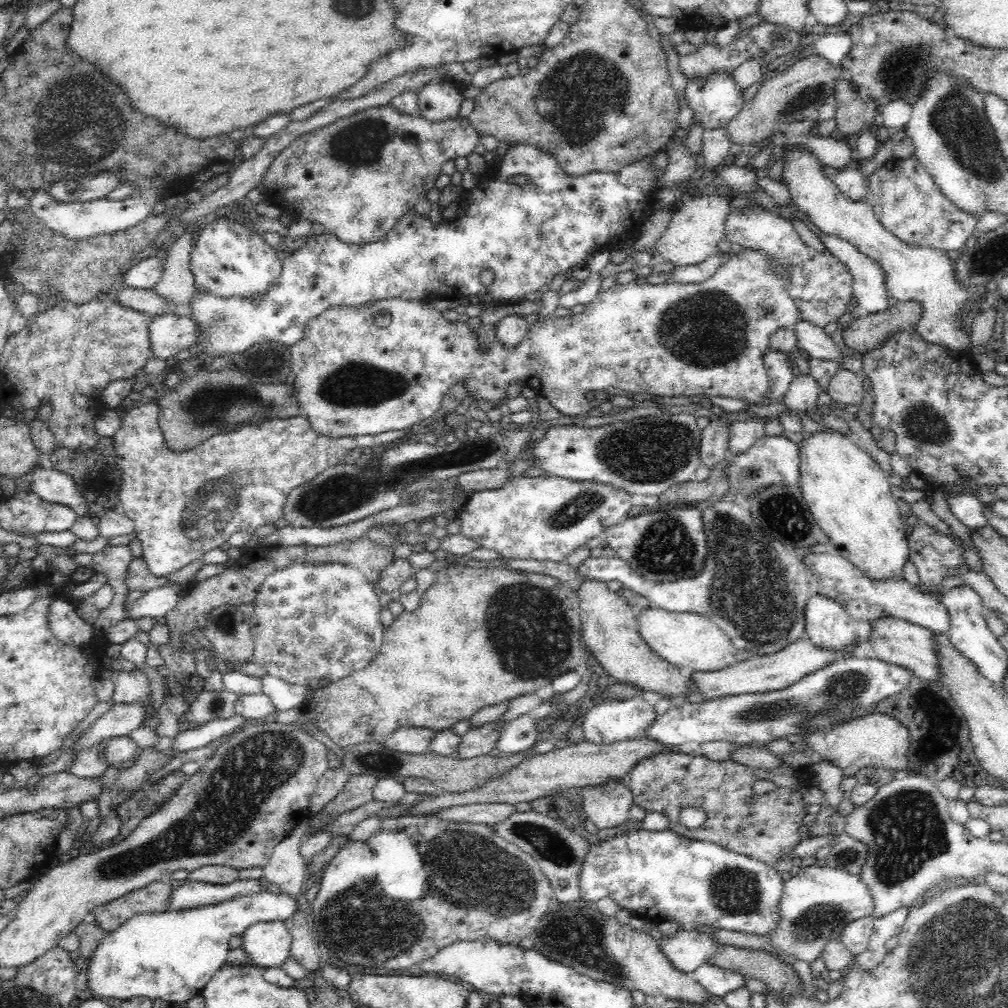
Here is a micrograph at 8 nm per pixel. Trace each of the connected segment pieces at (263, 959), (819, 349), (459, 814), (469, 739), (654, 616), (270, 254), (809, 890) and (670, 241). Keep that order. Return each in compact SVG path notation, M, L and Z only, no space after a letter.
M282 921L254 923L241 937L241 948L256 967L278 968L290 957L291 934Z
M802 319L793 327L795 337L798 339L798 347L806 351L809 356L818 360L841 361L844 356L832 337L824 333L824 328L814 326L811 322Z
M492 803L492 804L467 804L466 806L452 806L452 808L444 808L444 810L438 810L434 814L424 814L432 815L444 820L455 820L456 822L470 822L472 824L496 824L496 822L502 822L506 818L510 818L514 813L516 813L516 807L514 804L510 803Z
M499 721L480 726L480 728L471 728L469 732L461 736L456 754L452 756L458 759L471 759L486 755L493 748L497 748L496 742L503 728Z
M648 608L637 617L637 624L641 638L658 657L685 671L714 672L736 663L731 639L707 617Z
M217 213L203 222L188 262L194 275L195 290L210 291L220 297L240 295L253 299L275 283L282 270L280 252L269 246L260 233L251 231L224 213Z
M814 865L802 869L784 883L778 907L780 907L778 926L770 932L768 937L774 949L777 949L779 953L770 952L770 954L774 954L774 956L793 956L810 964L821 956L821 952L829 940L840 938L841 932L847 924L850 924L853 920L873 914L874 901L870 891L868 891L868 887L864 885L864 882L858 875L854 876L844 870L827 865Z
M712 194L701 195L683 202L677 211L673 211L666 230L662 232L663 236L655 243L655 250L675 267L700 264L717 254L719 243L725 236L724 226L726 216L730 212L730 201L731 198L726 195Z

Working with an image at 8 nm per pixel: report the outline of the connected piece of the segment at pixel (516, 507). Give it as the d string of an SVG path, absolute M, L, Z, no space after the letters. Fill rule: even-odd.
M550 474L514 477L502 488L474 492L458 510L461 522L459 532L480 541L480 547L495 550L502 558L565 562L572 550L585 545L590 538L602 537L605 528L626 518L632 506L630 497L624 489L594 481L575 481Z

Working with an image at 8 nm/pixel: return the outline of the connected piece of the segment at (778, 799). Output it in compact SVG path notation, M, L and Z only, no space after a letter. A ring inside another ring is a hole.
M664 749L657 755L643 758L636 763L635 767L630 770L628 778L635 804L647 812L659 812L666 816L669 820L668 829L685 837L719 844L722 848L727 848L754 860L761 860L761 862L774 867L778 860L788 857L801 841L798 830L803 825L802 819L807 814L806 808L809 804L802 800L800 791L798 791L802 786L806 786L800 780L800 771L800 769L794 769L786 764L782 764L776 770L752 769L730 759L714 761L704 757L704 754L693 756L677 750ZM759 779L770 780L777 787L758 795L752 790L752 785ZM687 806L698 806L706 813L706 820L700 828L688 830L679 823L679 814Z

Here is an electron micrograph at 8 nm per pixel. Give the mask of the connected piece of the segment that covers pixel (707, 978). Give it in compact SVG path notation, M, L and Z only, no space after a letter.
M707 963L696 968L690 977L701 984L710 995L720 998L738 988L745 988L744 984L746 984L746 980L749 980L744 974Z

